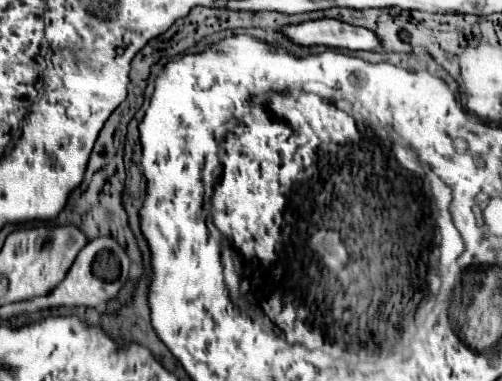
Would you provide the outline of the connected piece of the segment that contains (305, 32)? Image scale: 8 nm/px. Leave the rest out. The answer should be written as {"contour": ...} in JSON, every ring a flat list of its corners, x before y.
{"contour":[[315,20,297,26,285,26,283,32,301,46,323,44,345,50,381,50,381,38,367,28,351,26,339,20]]}

